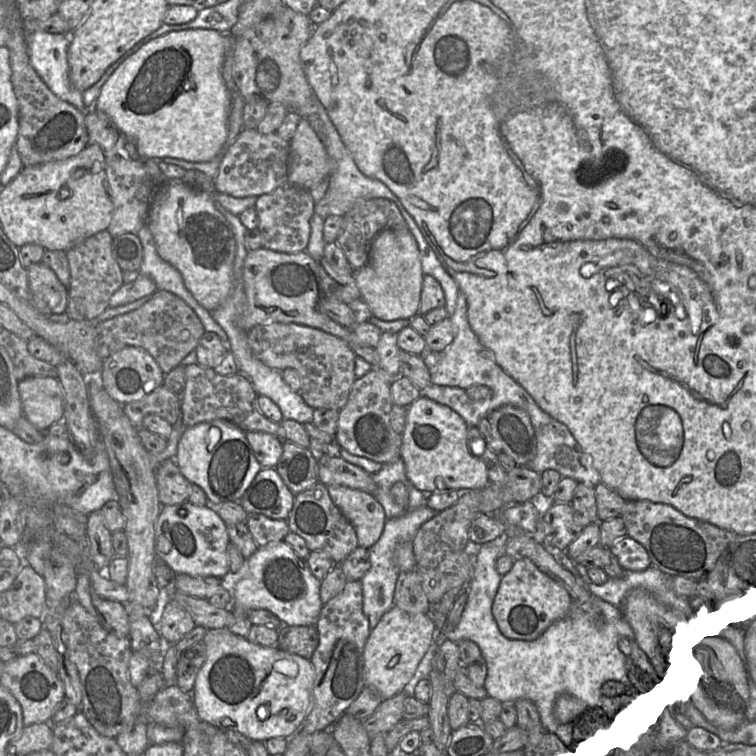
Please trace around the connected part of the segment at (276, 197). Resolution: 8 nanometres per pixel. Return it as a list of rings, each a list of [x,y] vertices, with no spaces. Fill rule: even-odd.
[[[281,185],[268,194],[257,198],[254,206],[258,216],[258,230],[262,248],[283,253],[305,251],[310,237],[310,219],[315,213],[315,202],[309,190],[290,185]]]

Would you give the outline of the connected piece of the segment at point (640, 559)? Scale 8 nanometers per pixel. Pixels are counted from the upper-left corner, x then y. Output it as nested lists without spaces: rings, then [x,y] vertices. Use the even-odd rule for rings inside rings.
[[[624,537],[608,548],[624,570],[643,572],[652,566],[644,546],[631,537]]]

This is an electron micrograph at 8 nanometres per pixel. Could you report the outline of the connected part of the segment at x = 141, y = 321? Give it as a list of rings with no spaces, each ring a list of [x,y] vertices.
[[[157,290],[139,309],[98,323],[96,350],[102,359],[106,359],[127,346],[142,348],[151,354],[163,373],[167,374],[195,350],[204,333],[197,314],[182,298],[166,290]]]

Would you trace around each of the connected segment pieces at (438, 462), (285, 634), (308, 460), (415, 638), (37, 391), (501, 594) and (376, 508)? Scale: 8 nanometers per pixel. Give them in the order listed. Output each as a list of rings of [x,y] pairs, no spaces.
[[[420,396],[408,408],[405,430],[402,434],[401,458],[406,475],[423,492],[445,489],[483,489],[489,485],[487,466],[472,454],[468,444],[468,426],[465,420],[449,406]]]
[[[316,625],[288,626],[278,628],[278,647],[290,654],[311,660],[319,644]]]
[[[290,441],[283,442],[283,452],[275,469],[295,495],[319,482],[318,460],[309,448]]]
[[[397,606],[387,611],[370,631],[363,653],[365,686],[373,689],[383,699],[391,699],[404,692],[421,660],[434,642],[441,640],[429,614],[410,614]]]
[[[29,376],[19,381],[18,391],[24,416],[38,430],[63,421],[64,393],[57,378]]]
[[[530,559],[516,560],[512,569],[503,575],[492,612],[501,633],[515,640],[533,641],[553,623],[568,615],[574,601],[568,591],[541,571]]]
[[[341,485],[326,487],[334,505],[354,527],[359,546],[373,546],[387,520],[383,506],[370,493]]]

